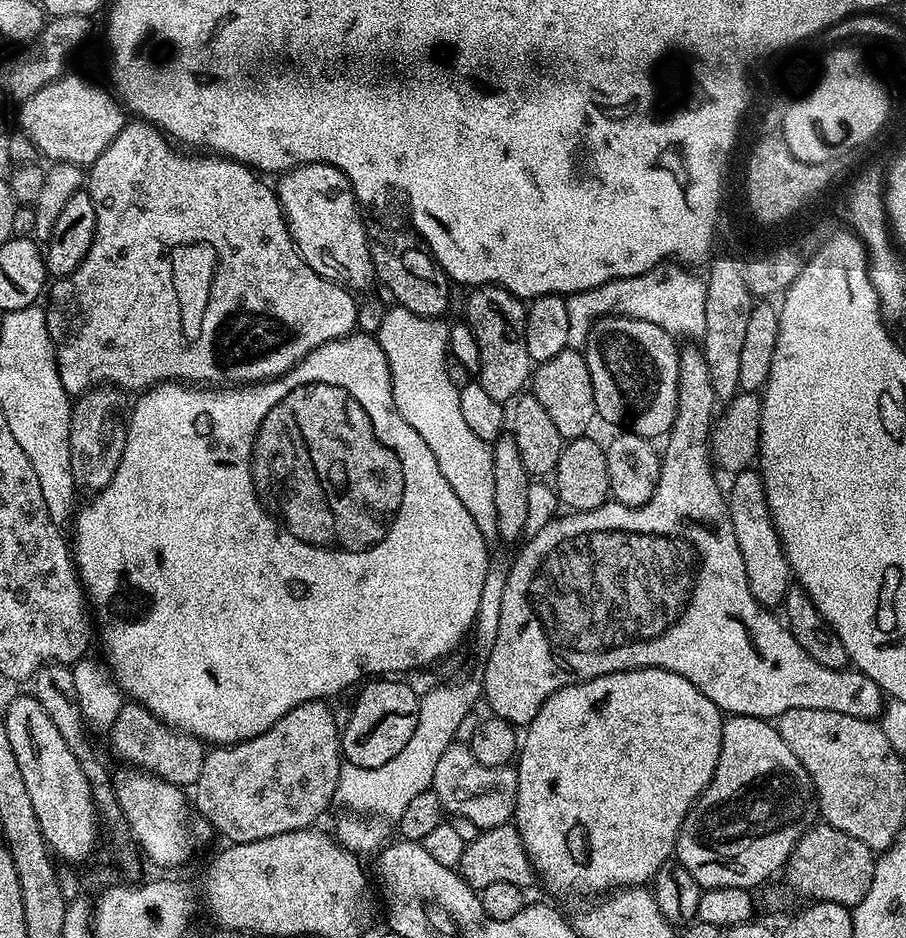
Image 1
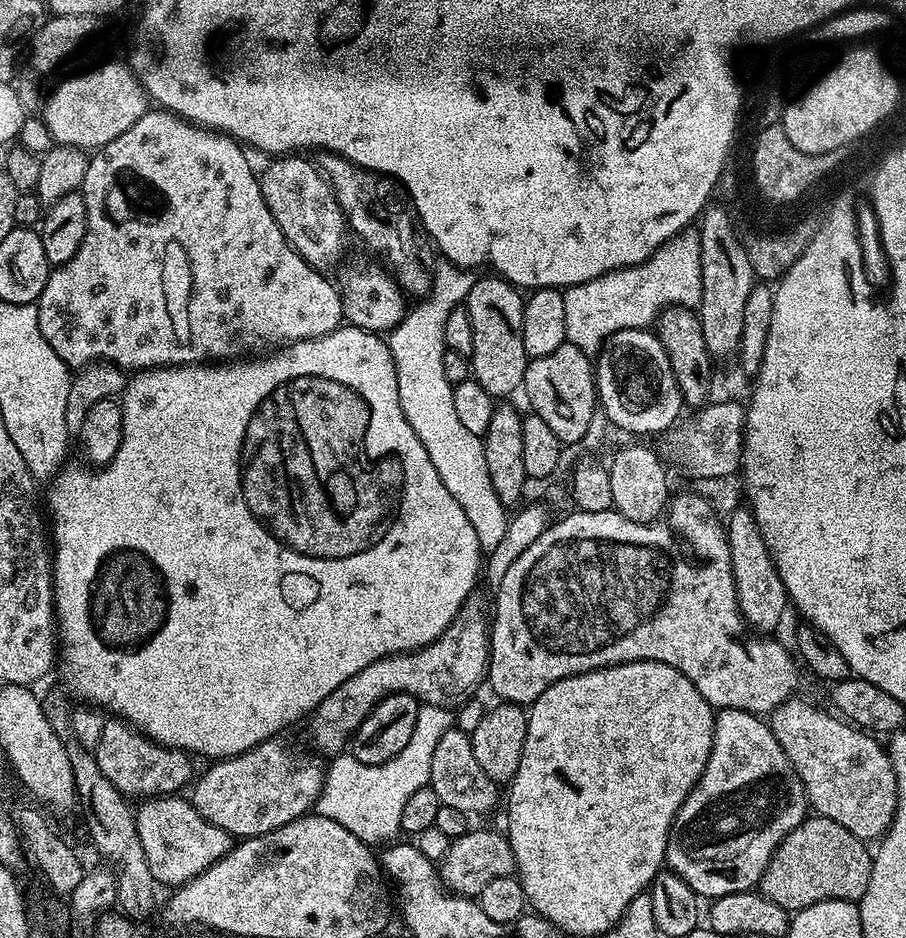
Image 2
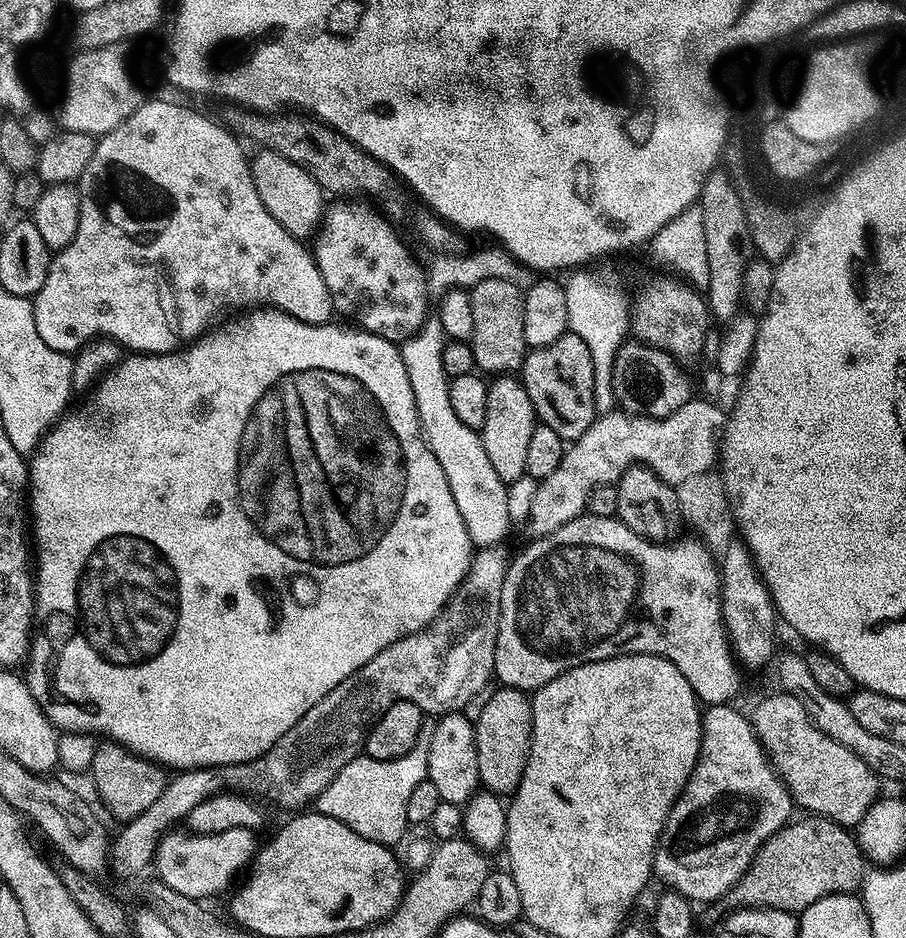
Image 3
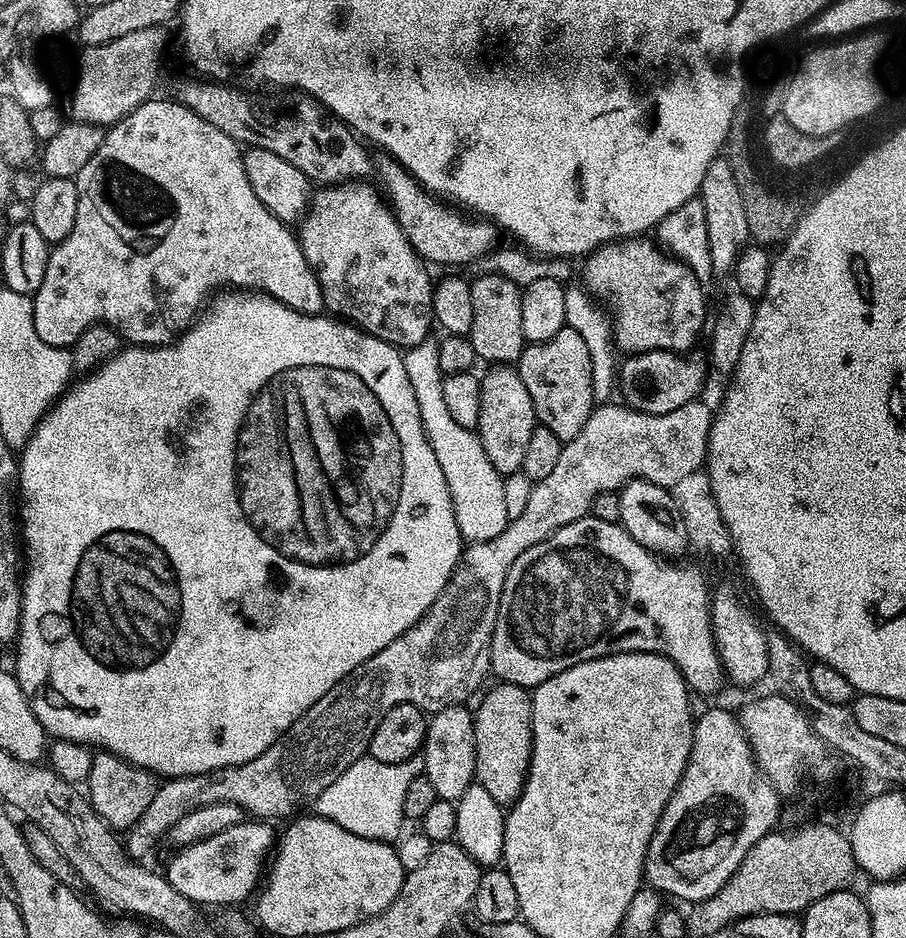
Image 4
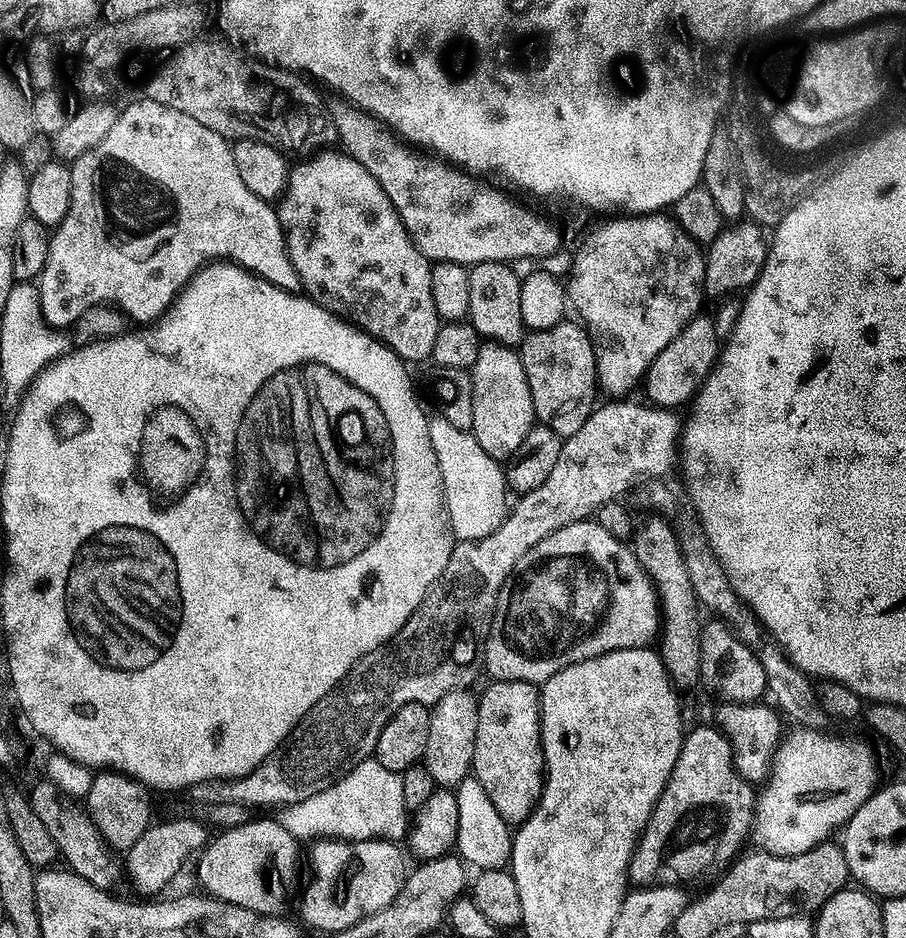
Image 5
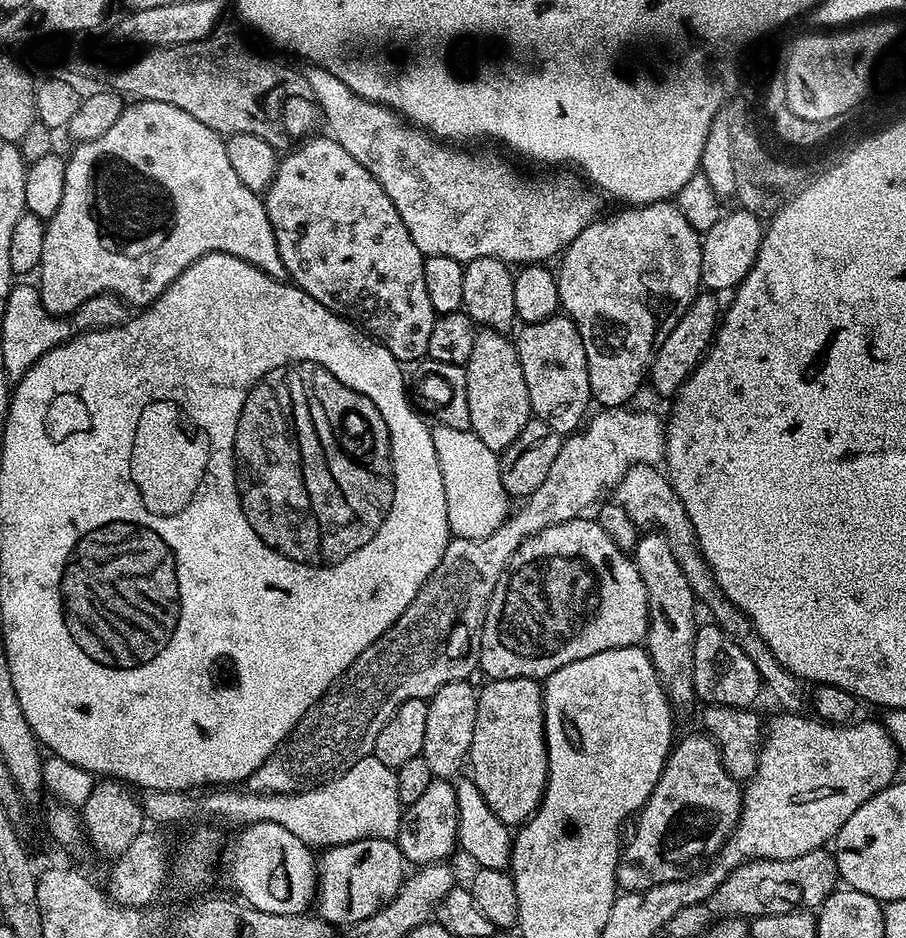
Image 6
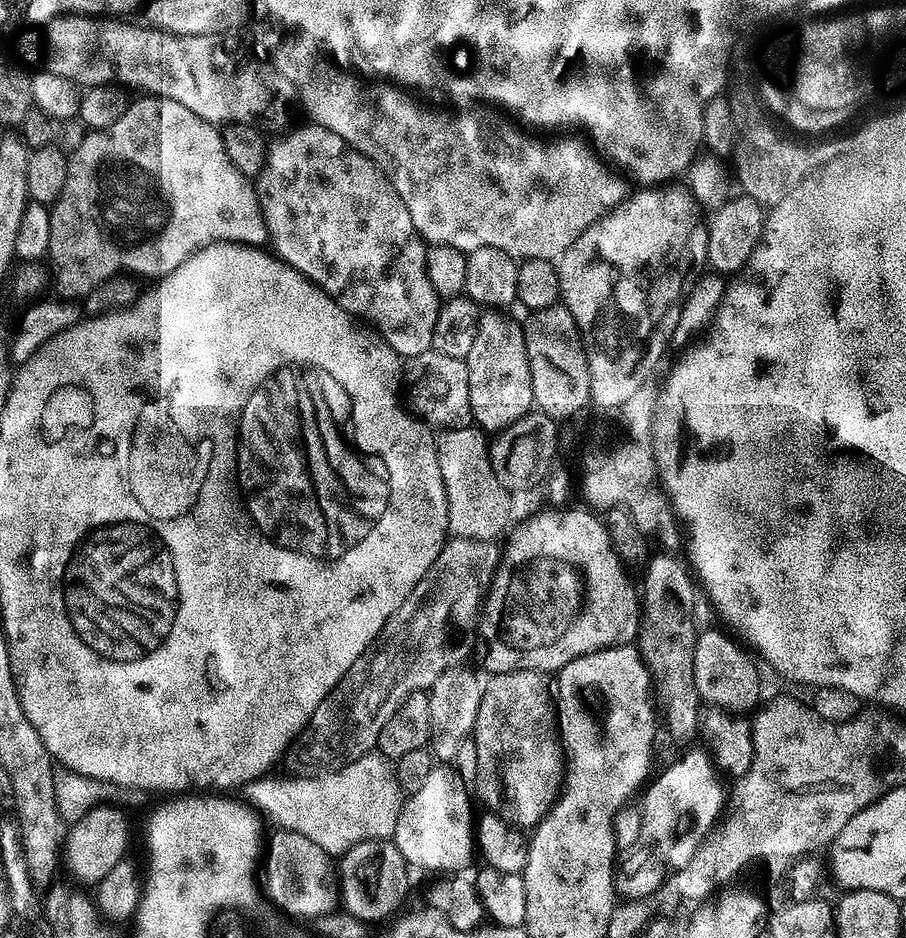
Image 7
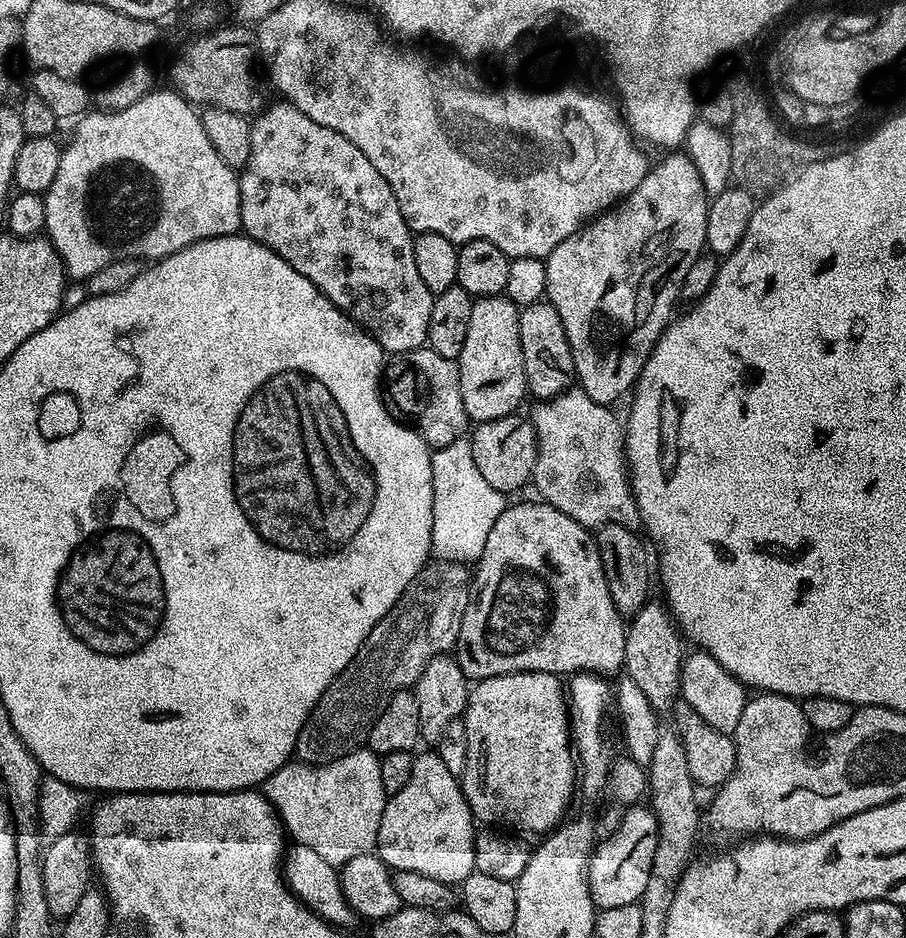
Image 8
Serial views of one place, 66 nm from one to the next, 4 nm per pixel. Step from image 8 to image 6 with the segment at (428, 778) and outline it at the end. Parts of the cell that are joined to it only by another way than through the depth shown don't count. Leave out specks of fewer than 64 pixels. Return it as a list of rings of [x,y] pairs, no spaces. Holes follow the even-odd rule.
[[[433,779],[432,785],[418,798],[418,802],[407,805],[402,816],[402,827],[398,837],[400,852],[405,861],[413,865],[438,864],[447,861],[448,855],[458,848],[460,831],[460,806],[456,789],[447,779]]]

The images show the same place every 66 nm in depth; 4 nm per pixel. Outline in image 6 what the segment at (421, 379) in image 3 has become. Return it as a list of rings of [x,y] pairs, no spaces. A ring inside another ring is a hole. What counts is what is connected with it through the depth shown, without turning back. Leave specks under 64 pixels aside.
[[[440,424],[432,428],[432,437],[434,438],[434,450],[438,454],[438,466],[442,470],[442,482],[446,490],[446,510],[448,511],[448,530],[453,537],[461,536],[462,538],[486,538],[490,534],[494,534],[494,530],[498,530],[498,526],[502,526],[504,521],[510,515],[510,497],[507,490],[502,486],[502,478],[500,477],[500,457],[497,453],[490,450],[490,446],[486,446],[486,442],[482,442],[482,438],[478,438],[478,434],[474,434],[470,430],[454,430],[450,426]]]

